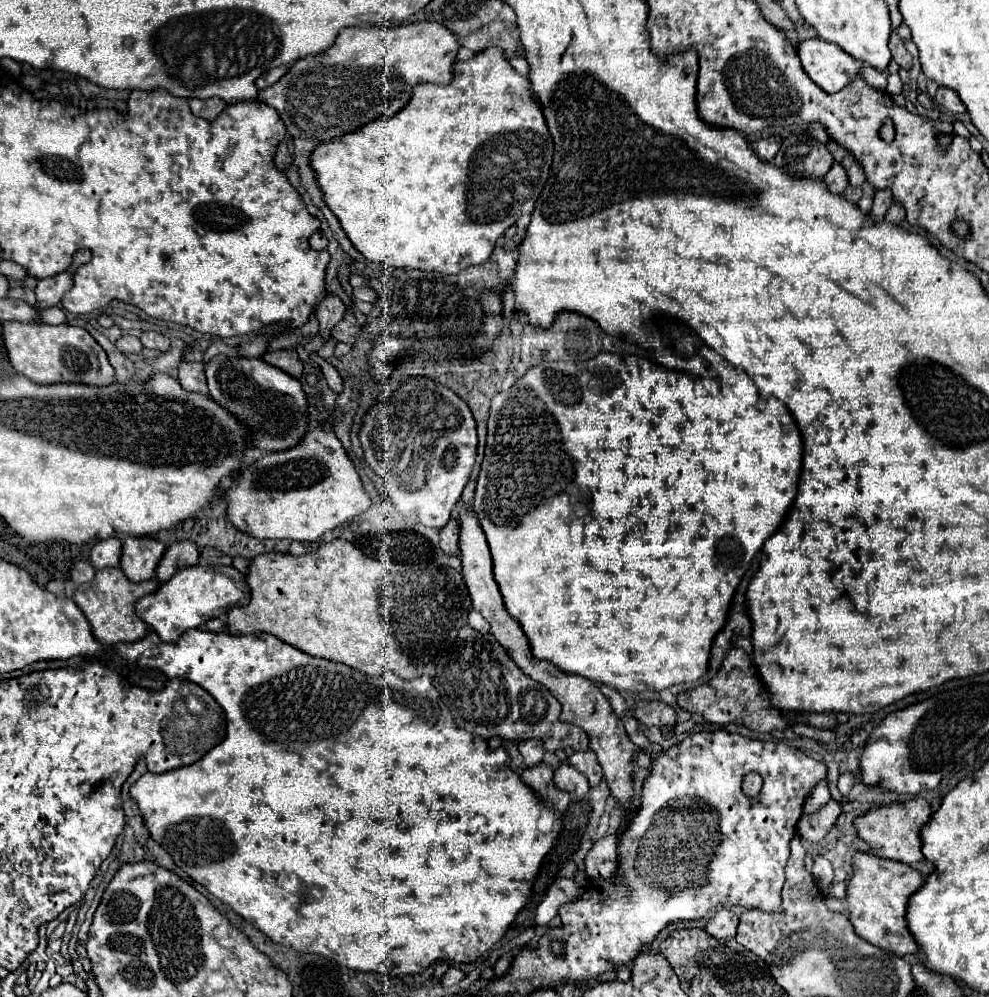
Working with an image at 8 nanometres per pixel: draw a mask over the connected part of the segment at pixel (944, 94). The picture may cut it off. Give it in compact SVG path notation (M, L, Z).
M939 86L937 96L935 96L935 102L937 102L939 106L947 108L947 110L953 112L953 114L963 114L963 112L965 112L965 104L961 102L959 94L957 94L955 90L947 88L947 86Z

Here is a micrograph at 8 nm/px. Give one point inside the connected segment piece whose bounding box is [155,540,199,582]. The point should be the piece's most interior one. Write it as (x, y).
(184, 553)

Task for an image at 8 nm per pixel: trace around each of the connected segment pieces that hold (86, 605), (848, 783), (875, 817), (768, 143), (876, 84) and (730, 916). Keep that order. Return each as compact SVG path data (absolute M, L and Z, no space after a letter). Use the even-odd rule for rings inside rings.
M105 568L105 570L97 570L95 578L87 586L79 586L75 590L73 602L79 606L79 610L83 610L85 618L89 620L95 640L113 648L119 642L127 642L127 644L137 642L147 634L149 626L137 618L137 614L133 612L133 604L157 588L159 582L155 578L137 584L131 582L121 568Z
M851 772L840 775L837 782L837 788L843 797L846 797L849 794L857 780L857 775Z
M913 798L905 804L891 804L891 806L883 806L883 808L875 808L869 814L861 816L855 820L855 828L859 838L863 838L869 846L871 852L879 858L889 858L889 860L897 860L903 862L907 866L913 866L917 872L921 872L925 878L931 874L933 864L927 862L927 858L921 852L921 826L927 824L927 820L931 818L933 810L931 804L925 798Z
M771 136L771 138L759 138L759 140L755 140L751 146L753 146L753 150L759 154L759 158L771 162L771 160L775 158L777 150L779 150L779 142L781 142L779 138Z
M811 38L811 40L803 40L797 46L797 54L801 58L801 64L805 68L805 72L809 74L809 78L821 86L825 92L839 92L845 86L849 86L851 82L855 82L855 78L863 78L871 88L875 90L885 90L887 88L887 76L881 70L875 70L873 66L867 66L865 62L859 62L855 58L851 58L847 52L843 52L839 46L823 42L821 38Z
M719 910L713 914L713 918L707 922L705 930L715 936L717 940L721 942L727 942L731 938L735 938L735 930L737 930L737 924L739 924L739 916L731 910Z

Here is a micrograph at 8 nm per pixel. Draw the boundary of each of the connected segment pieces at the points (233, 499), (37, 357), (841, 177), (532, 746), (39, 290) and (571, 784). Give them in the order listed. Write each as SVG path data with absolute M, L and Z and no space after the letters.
M315 426L307 430L299 446L265 454L249 464L235 478L235 486L223 496L229 500L229 520L241 532L253 534L259 540L287 538L313 542L327 530L367 512L371 506L371 498L363 490L361 478L341 442L333 432Z
M3 322L3 344L11 366L27 376L35 384L53 382L79 382L89 386L107 386L115 382L115 372L107 360L105 350L93 340L93 336L69 324L43 324L43 322Z
M835 162L833 166L831 166L831 170L825 174L825 184L827 184L827 188L833 192L833 194L841 194L845 188L847 188L847 174L845 174L845 170L843 170L843 166L839 164L839 162Z
M523 740L523 742L519 742L519 752L523 754L527 766L535 766L537 762L543 760L545 748L543 748L543 742L539 742L539 740Z
M67 272L57 274L53 278L39 280L37 282L37 288L35 288L35 294L37 294L35 308L37 310L47 310L51 306L57 306L63 294L71 288L71 282L73 282L71 280L71 274L67 274Z
M565 758L561 762L561 766L555 770L555 784L561 788L561 790L567 790L571 792L577 800L581 800L585 794L587 794L587 778L575 770L569 760Z

